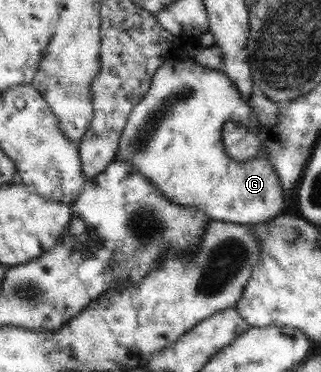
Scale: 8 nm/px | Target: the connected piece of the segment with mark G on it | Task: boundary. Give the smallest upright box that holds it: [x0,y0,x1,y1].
[115,53,286,226]

